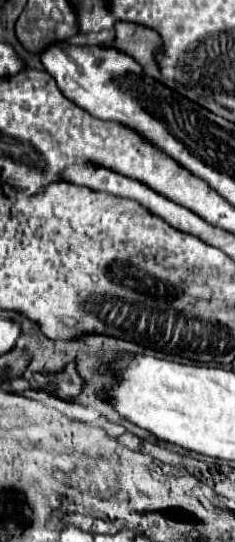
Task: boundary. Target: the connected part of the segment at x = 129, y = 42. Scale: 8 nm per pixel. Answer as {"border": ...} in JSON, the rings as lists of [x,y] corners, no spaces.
{"border":[[[117,23],[115,39],[109,43],[109,47],[131,53],[131,57],[135,57],[135,61],[139,61],[139,65],[143,65],[143,69],[147,69],[151,77],[159,77],[157,63],[153,59],[153,51],[159,47],[159,43],[157,35],[151,29],[133,23]]]}

